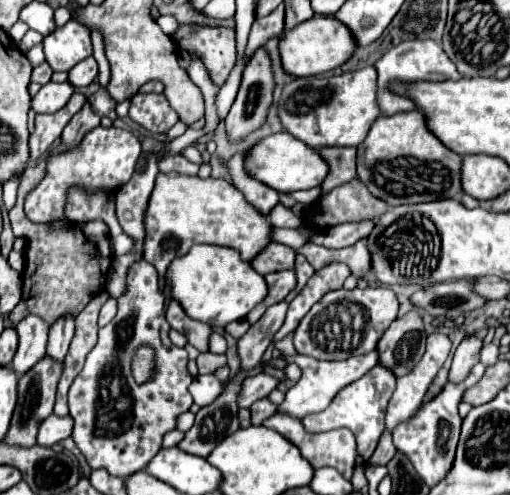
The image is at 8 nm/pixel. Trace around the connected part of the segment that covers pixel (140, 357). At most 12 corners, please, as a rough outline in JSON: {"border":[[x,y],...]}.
{"border":[[140,346],[134,352],[132,376],[138,384],[156,372],[154,350]]}

